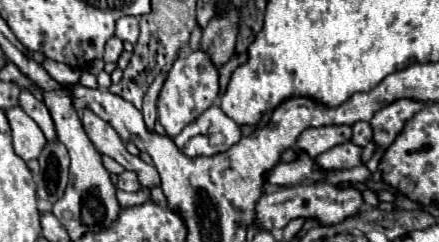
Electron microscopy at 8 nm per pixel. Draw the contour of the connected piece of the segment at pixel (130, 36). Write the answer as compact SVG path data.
M123 16L123 18L119 18L117 24L115 24L115 36L121 38L121 40L129 40L131 44L135 44L137 36L139 36L137 18L135 16Z

